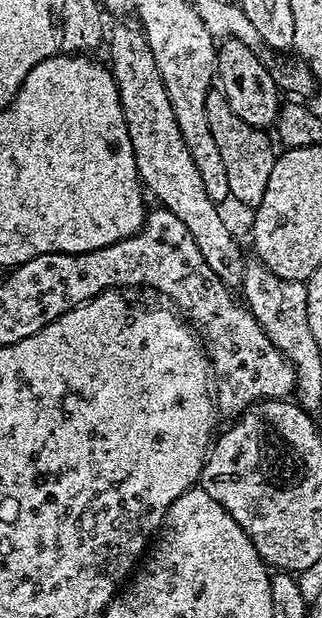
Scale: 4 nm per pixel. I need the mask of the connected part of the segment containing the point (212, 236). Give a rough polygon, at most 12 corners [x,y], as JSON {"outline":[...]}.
{"outline":[[139,26],[107,32],[141,184],[239,288],[245,256],[202,185]]}

